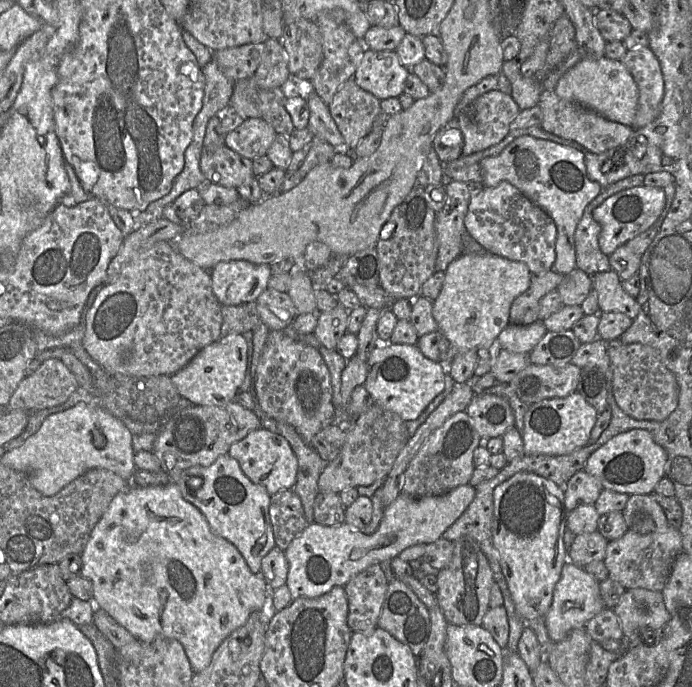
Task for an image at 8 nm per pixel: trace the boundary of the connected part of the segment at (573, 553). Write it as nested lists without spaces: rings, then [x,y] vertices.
[[[598,531],[577,535],[568,551],[568,562],[584,567],[592,561],[603,560],[608,540]]]

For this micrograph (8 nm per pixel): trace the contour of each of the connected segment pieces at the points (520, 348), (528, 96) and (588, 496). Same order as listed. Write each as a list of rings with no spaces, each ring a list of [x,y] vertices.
[[[537,321],[530,325],[509,323],[499,334],[497,348],[516,353],[530,354],[538,342],[546,334],[543,322]]]
[[[520,52],[516,58],[509,61],[504,61],[502,65],[502,73],[507,77],[507,79],[511,83],[512,86],[511,97],[518,105],[520,110],[526,110],[538,105],[540,96],[544,89],[541,84],[541,78],[538,78],[538,76],[526,77],[522,75],[520,70],[522,64],[520,64],[519,62],[519,57]]]
[[[585,469],[576,472],[565,486],[566,512],[580,505],[595,504],[603,489],[601,481]]]

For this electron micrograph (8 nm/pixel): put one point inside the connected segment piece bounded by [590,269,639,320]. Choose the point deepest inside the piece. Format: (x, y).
(612, 297)

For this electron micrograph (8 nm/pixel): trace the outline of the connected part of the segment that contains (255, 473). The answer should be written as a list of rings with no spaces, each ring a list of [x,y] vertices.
[[[260,427],[231,445],[228,454],[236,459],[244,474],[254,483],[264,486],[269,494],[293,489],[298,472],[298,461],[289,442],[281,435]]]

